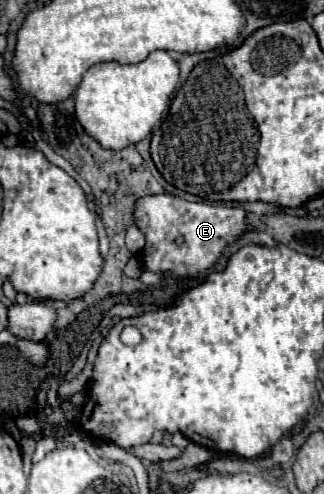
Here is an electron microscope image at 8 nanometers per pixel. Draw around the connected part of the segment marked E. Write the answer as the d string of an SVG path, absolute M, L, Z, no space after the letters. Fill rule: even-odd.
M169 194L143 196L135 202L133 218L147 240L141 250L143 266L157 274L167 272L171 278L189 278L211 270L225 254L227 246L253 230L243 208L223 203L189 202ZM177 236L183 236L183 244L177 244Z

